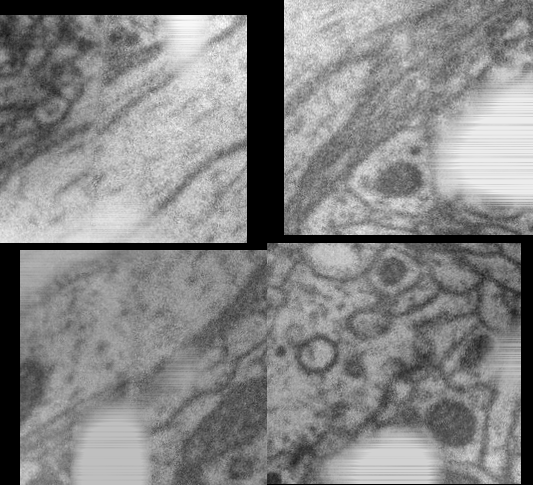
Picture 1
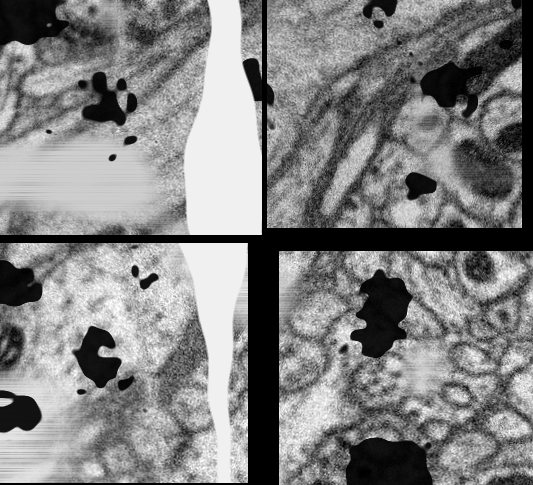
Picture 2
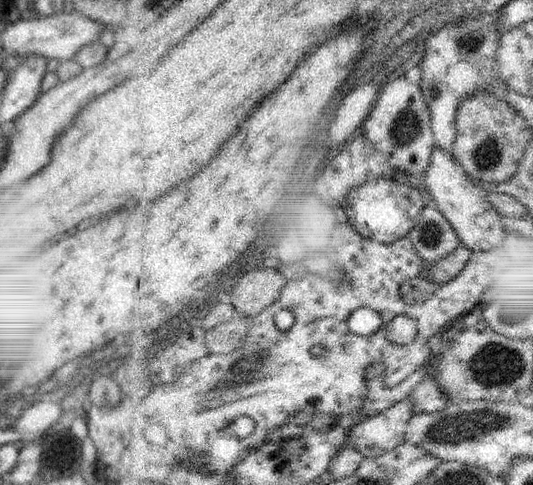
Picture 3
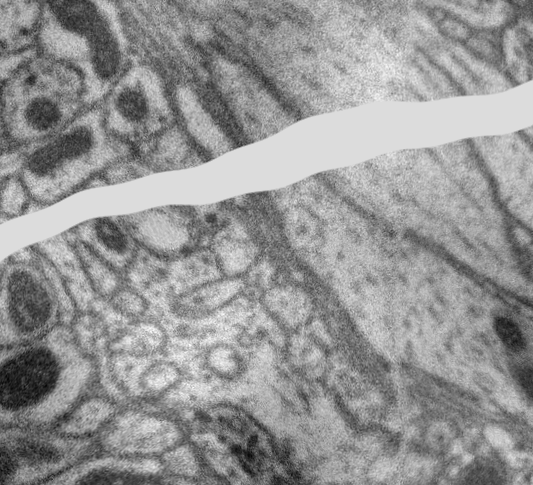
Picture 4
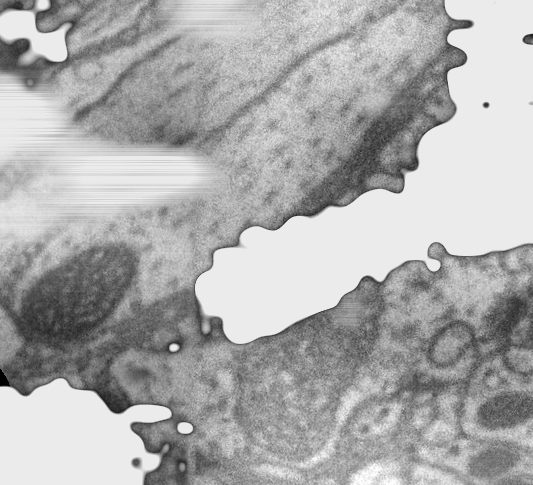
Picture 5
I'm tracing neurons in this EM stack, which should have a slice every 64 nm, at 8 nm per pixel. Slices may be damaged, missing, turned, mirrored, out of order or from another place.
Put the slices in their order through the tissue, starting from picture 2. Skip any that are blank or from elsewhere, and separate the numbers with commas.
2, 4, 3, 1, 5

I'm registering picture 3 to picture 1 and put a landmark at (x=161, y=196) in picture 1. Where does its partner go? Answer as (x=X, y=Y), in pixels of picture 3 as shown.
(x=205, y=136)

